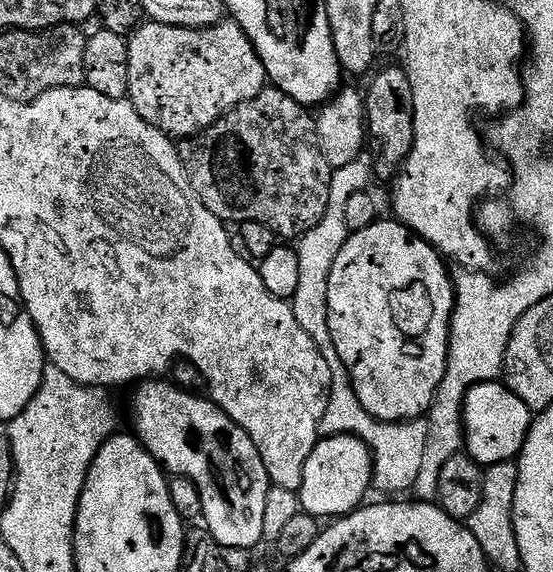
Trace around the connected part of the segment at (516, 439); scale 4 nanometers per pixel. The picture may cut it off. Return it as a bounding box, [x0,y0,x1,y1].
[463,382,533,467]

